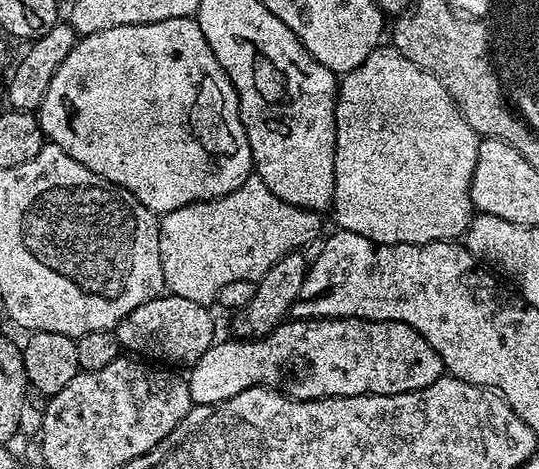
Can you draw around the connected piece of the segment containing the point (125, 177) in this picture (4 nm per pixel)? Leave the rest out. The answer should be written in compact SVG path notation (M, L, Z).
M173 18L148 24L124 24L120 28L104 28L104 32L81 35L75 41L72 52L64 56L64 64L56 68L56 76L52 76L52 84L48 84L48 92L44 92L44 100L36 113L43 135L53 145L68 152L68 156L84 164L84 168L96 172L96 176L132 192L132 196L136 196L140 204L144 204L159 216L176 208L184 208L193 202L207 202L210 198L231 194L233 190L240 188L240 184L244 184L244 180L252 177L254 161L238 111L238 93L234 91L234 85L230 83L224 68L220 68L220 60L216 60L212 48L208 48L208 40L204 40L204 32L200 32L194 18Z

